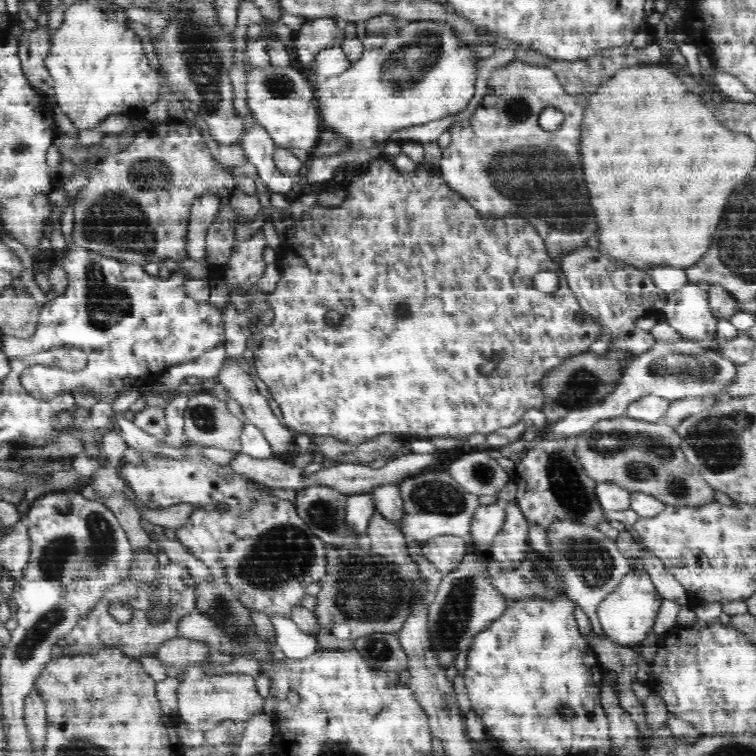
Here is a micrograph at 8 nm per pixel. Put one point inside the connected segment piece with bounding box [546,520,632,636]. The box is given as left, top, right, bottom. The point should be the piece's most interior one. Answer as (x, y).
(592, 566)

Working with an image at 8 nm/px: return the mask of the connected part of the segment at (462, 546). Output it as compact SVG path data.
M454 534L439 535L421 544L422 557L432 562L443 575L457 568L470 547L470 542Z

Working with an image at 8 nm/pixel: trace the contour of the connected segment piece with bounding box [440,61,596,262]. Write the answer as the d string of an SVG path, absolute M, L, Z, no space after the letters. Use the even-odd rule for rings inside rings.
M519 61L500 66L490 74L487 94L474 114L451 126L452 140L440 160L442 176L488 217L506 216L506 212L526 216L544 238L548 256L559 262L562 256L584 248L588 238L596 238L590 196L586 196L578 148L574 148L584 106L583 98L567 93L548 67ZM549 106L564 113L564 124L557 132L546 132L539 125L540 113Z

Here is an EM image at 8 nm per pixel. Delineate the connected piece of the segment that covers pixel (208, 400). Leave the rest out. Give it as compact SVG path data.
M202 390L188 398L183 416L183 431L196 444L236 453L241 451L243 422L230 412L226 401Z

